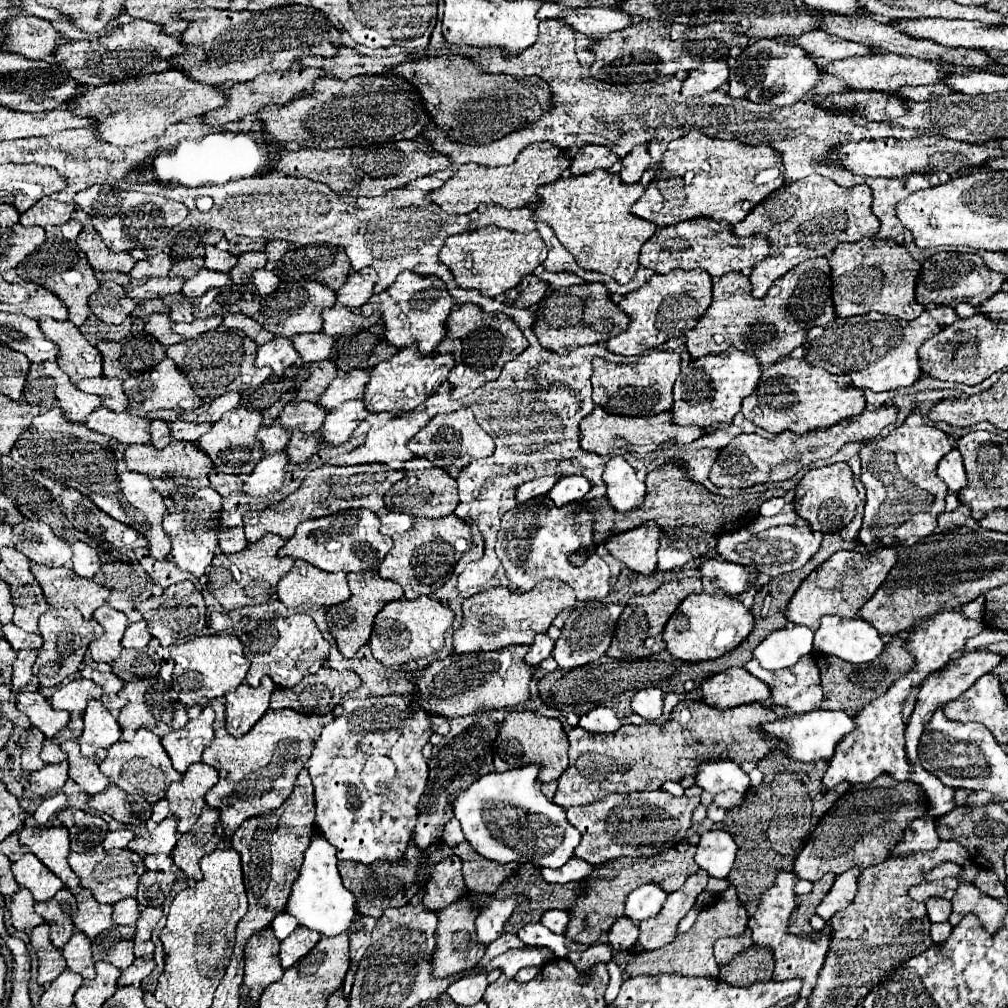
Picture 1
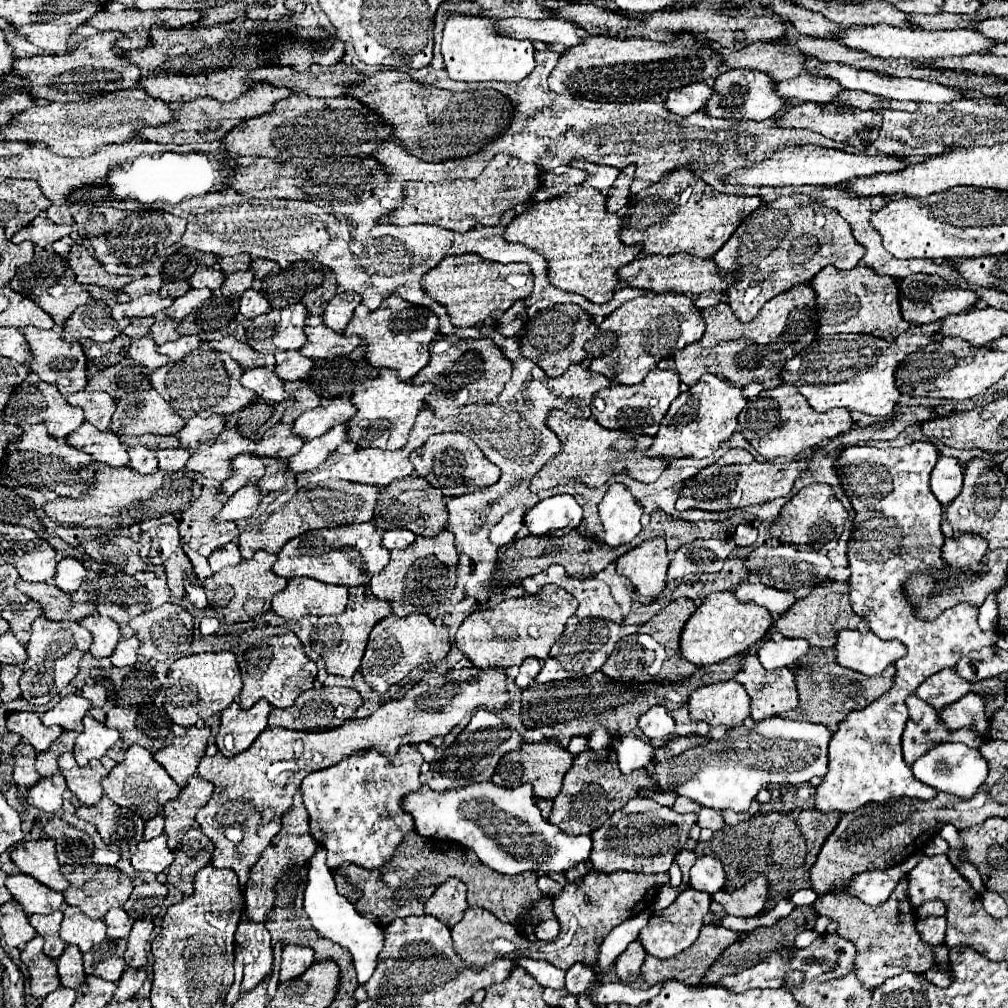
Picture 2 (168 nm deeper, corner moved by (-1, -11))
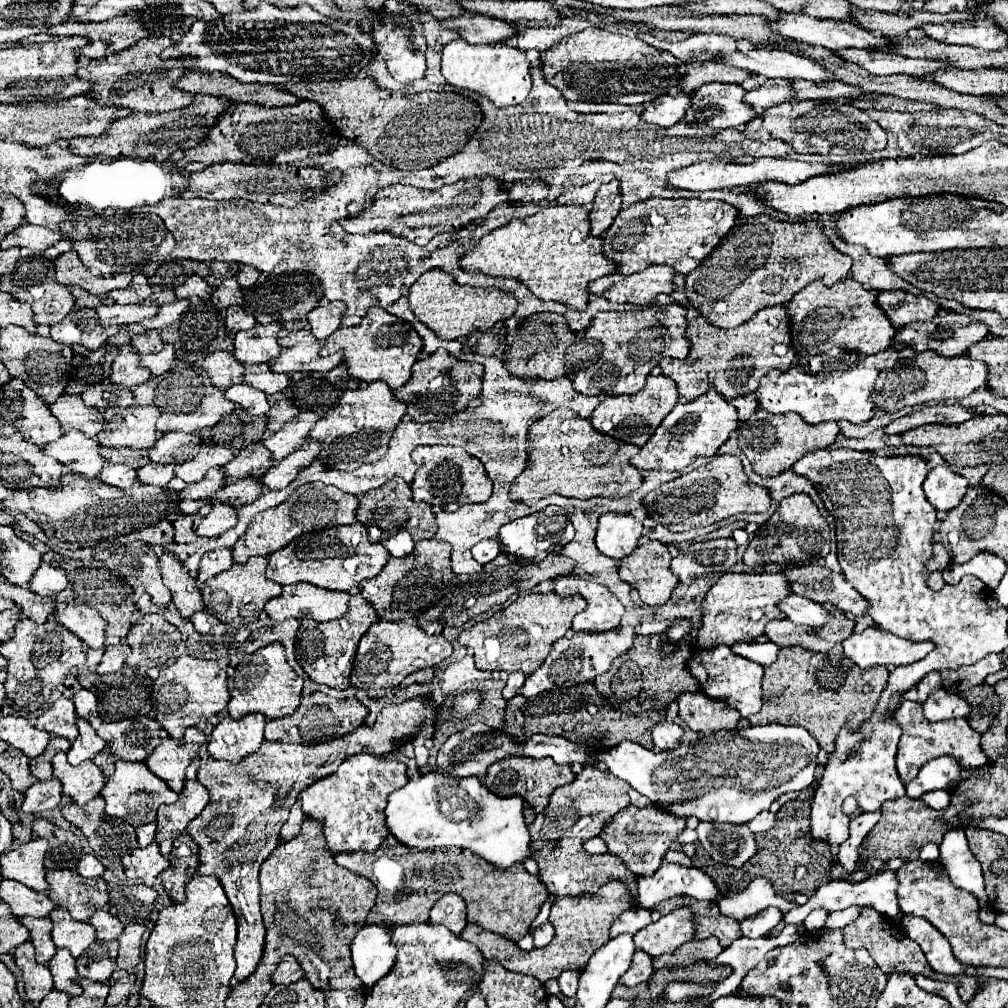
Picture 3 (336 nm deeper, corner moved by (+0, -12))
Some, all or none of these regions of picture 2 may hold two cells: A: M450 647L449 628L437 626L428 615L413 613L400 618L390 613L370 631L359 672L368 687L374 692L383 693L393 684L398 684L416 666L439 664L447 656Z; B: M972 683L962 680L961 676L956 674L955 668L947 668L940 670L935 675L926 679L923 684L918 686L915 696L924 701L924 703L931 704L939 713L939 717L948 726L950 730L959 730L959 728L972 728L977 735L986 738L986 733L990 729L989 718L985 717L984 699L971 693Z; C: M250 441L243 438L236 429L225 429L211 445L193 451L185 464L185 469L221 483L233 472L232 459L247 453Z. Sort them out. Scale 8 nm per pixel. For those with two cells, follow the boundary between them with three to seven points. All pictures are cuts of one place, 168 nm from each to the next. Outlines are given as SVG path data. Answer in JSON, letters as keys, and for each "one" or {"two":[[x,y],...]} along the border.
{"A":"one","B":{"two":[[970,693],[947,704],[938,712]]},"C":"one"}

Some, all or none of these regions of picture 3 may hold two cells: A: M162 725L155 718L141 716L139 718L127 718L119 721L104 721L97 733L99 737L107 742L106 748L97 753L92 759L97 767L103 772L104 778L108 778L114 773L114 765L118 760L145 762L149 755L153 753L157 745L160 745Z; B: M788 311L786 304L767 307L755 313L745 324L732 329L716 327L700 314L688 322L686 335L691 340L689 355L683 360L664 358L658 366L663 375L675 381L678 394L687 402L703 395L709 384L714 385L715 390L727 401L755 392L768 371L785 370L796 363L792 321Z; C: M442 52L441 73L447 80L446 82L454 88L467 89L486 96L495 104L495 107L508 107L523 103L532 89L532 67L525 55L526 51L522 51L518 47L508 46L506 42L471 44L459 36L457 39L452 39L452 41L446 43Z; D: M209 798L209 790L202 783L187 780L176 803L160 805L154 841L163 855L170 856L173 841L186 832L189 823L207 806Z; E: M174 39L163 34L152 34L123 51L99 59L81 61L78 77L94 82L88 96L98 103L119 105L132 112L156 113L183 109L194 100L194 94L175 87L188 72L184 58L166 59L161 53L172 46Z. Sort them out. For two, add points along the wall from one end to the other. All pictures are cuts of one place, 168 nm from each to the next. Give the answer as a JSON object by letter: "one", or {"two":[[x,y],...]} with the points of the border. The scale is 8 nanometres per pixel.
{"A":"one","B":"one","C":"one","D":"one","E":"one"}

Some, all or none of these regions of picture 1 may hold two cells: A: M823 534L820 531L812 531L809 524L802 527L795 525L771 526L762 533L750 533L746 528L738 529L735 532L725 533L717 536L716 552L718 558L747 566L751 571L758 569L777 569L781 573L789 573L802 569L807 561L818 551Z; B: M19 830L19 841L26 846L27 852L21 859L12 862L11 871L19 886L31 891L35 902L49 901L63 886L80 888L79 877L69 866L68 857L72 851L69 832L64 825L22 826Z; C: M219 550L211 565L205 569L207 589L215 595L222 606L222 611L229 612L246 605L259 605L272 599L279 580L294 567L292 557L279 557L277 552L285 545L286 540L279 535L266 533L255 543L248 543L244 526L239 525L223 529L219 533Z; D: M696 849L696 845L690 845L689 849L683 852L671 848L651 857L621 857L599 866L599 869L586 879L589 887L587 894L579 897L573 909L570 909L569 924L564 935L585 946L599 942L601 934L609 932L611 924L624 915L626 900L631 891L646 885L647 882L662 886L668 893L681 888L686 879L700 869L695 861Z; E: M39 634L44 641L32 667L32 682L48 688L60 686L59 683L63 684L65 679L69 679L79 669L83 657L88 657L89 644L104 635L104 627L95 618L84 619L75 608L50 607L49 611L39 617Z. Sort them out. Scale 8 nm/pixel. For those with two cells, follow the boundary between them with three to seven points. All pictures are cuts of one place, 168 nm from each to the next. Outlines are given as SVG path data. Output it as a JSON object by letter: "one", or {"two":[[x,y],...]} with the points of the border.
{"A":"one","B":{"two":[[27,851],[32,852],[64,885]]},"C":{"two":[[248,543],[238,552],[220,552]]},"D":"one","E":"one"}

